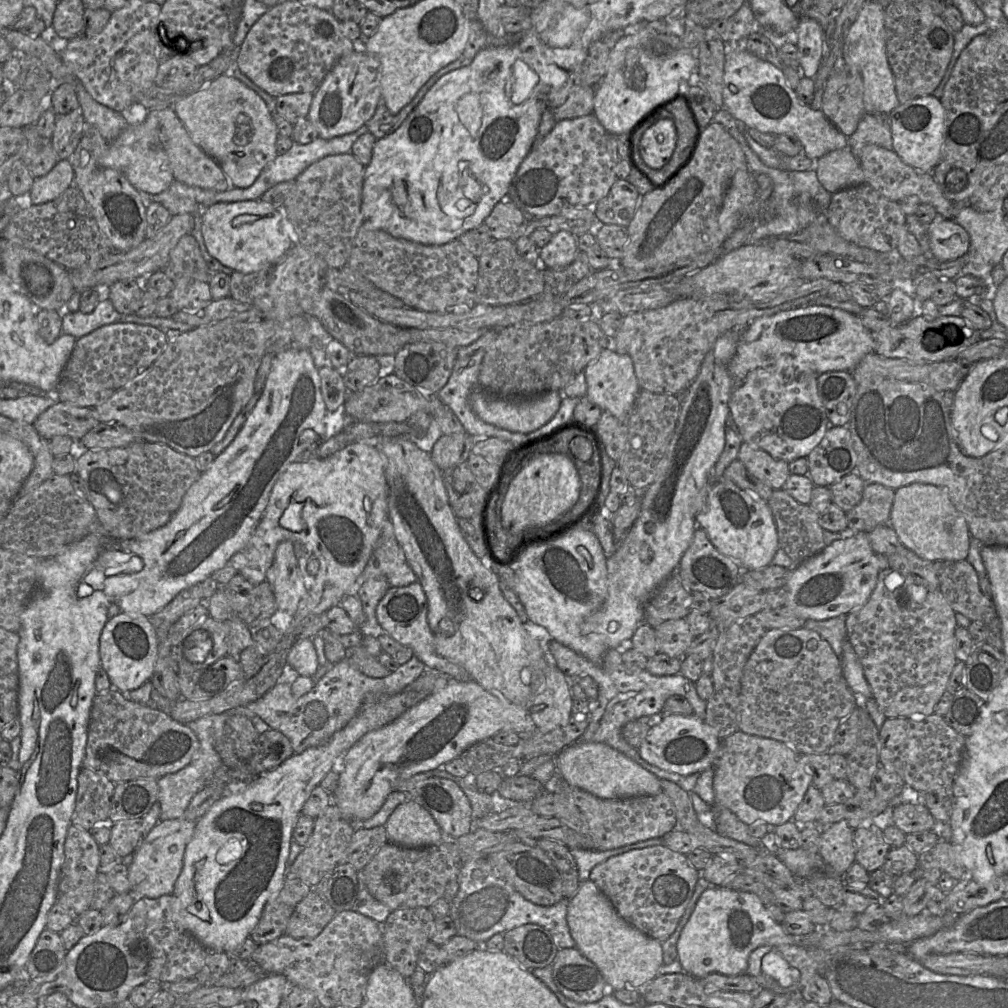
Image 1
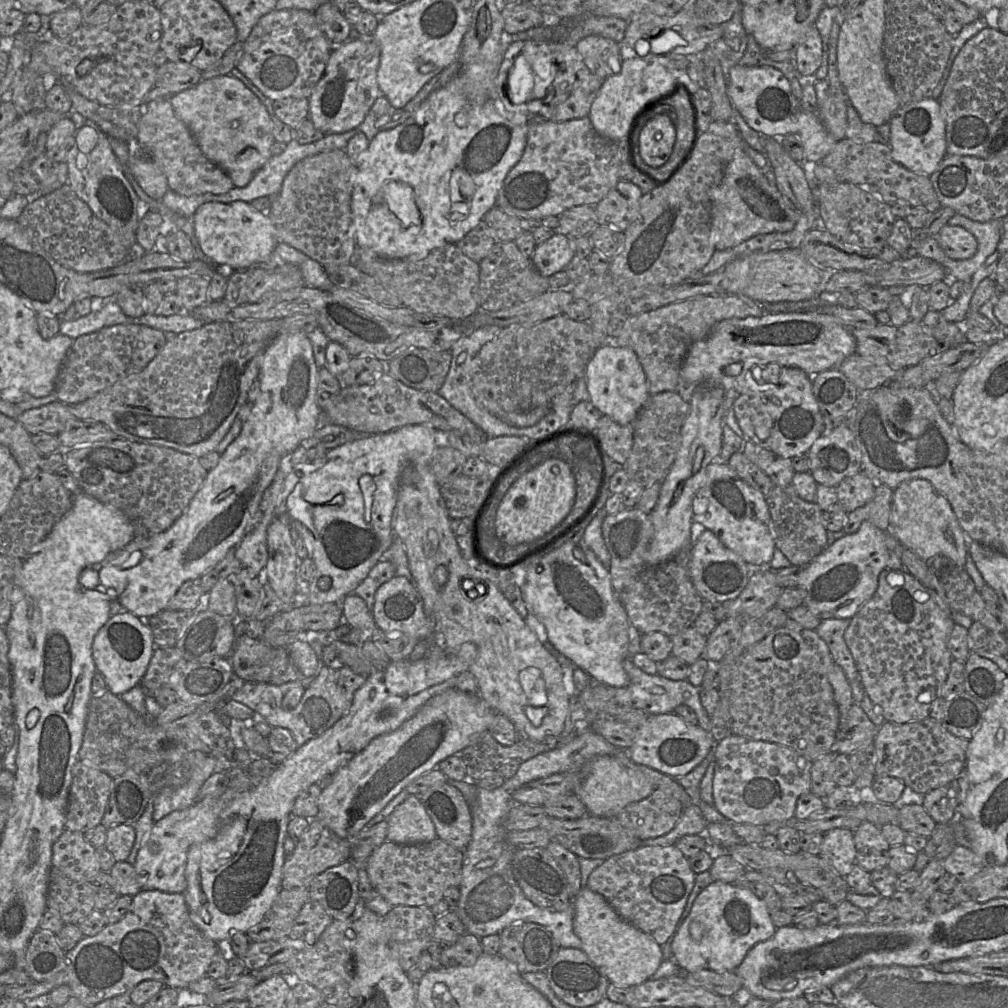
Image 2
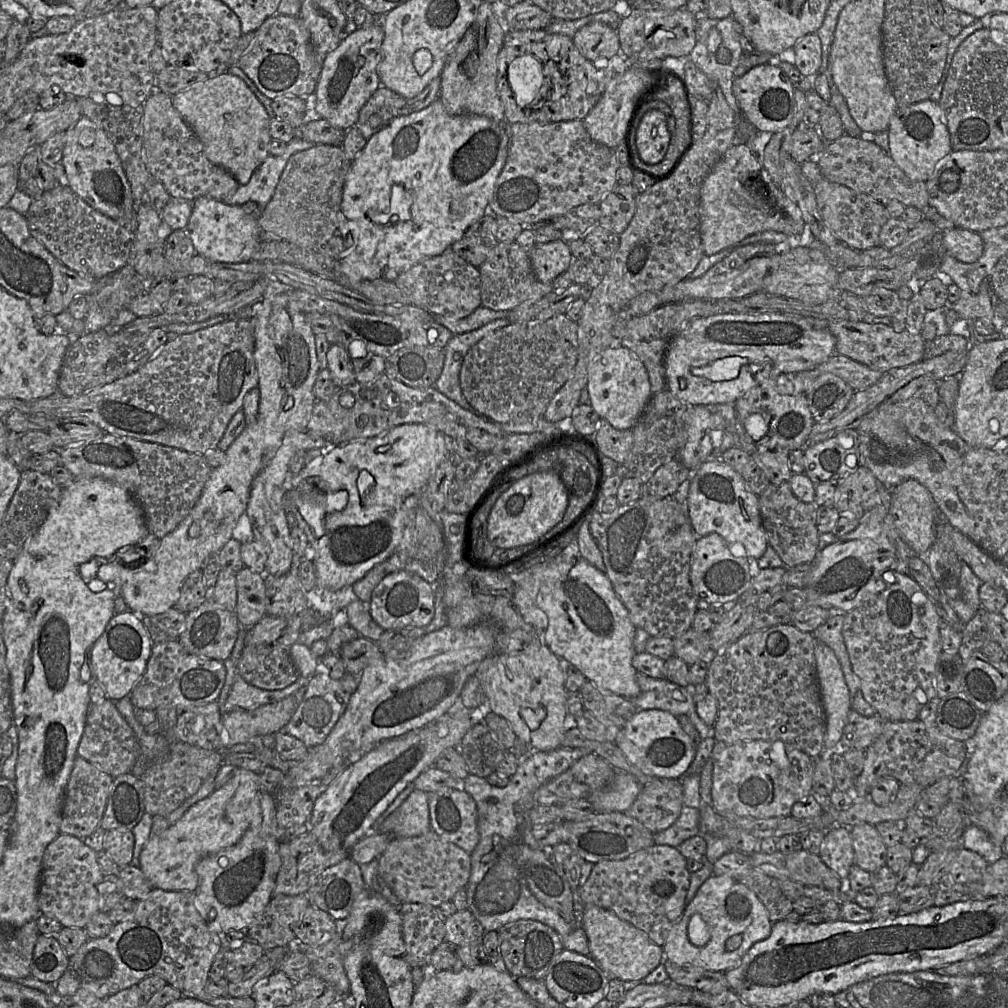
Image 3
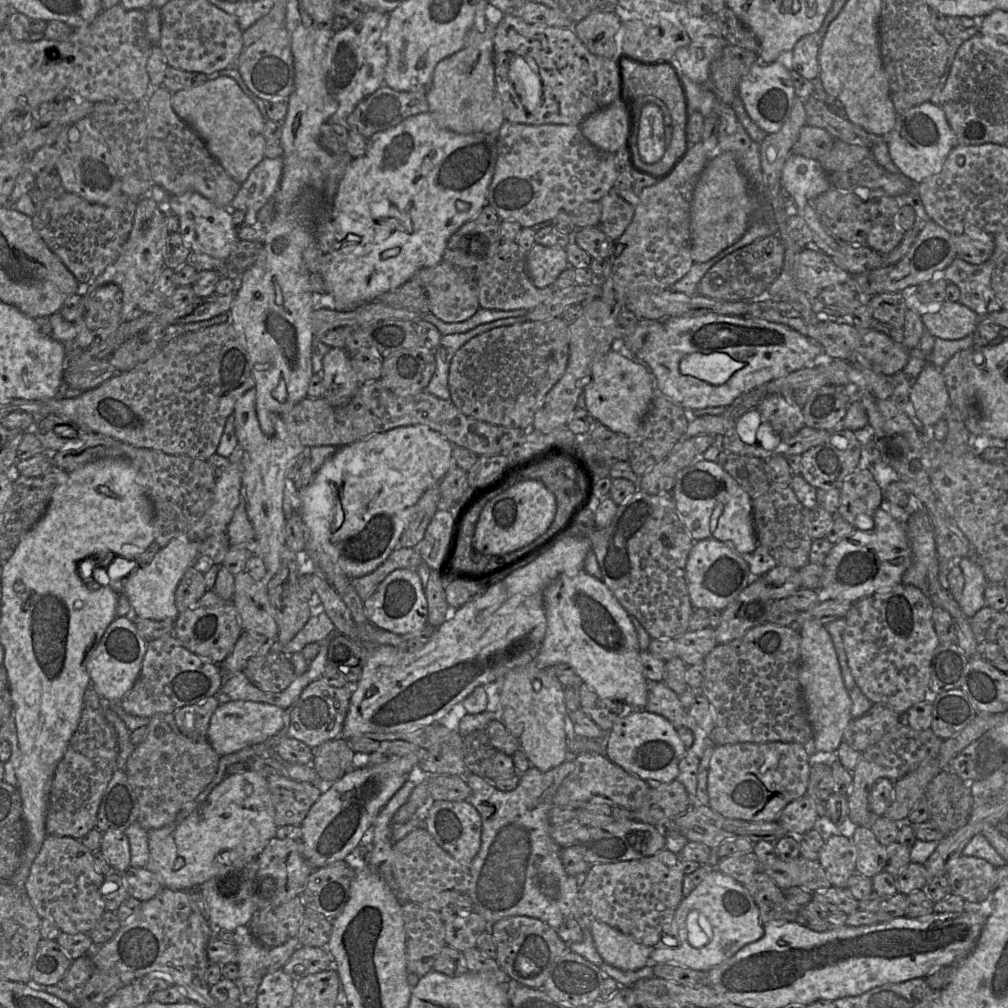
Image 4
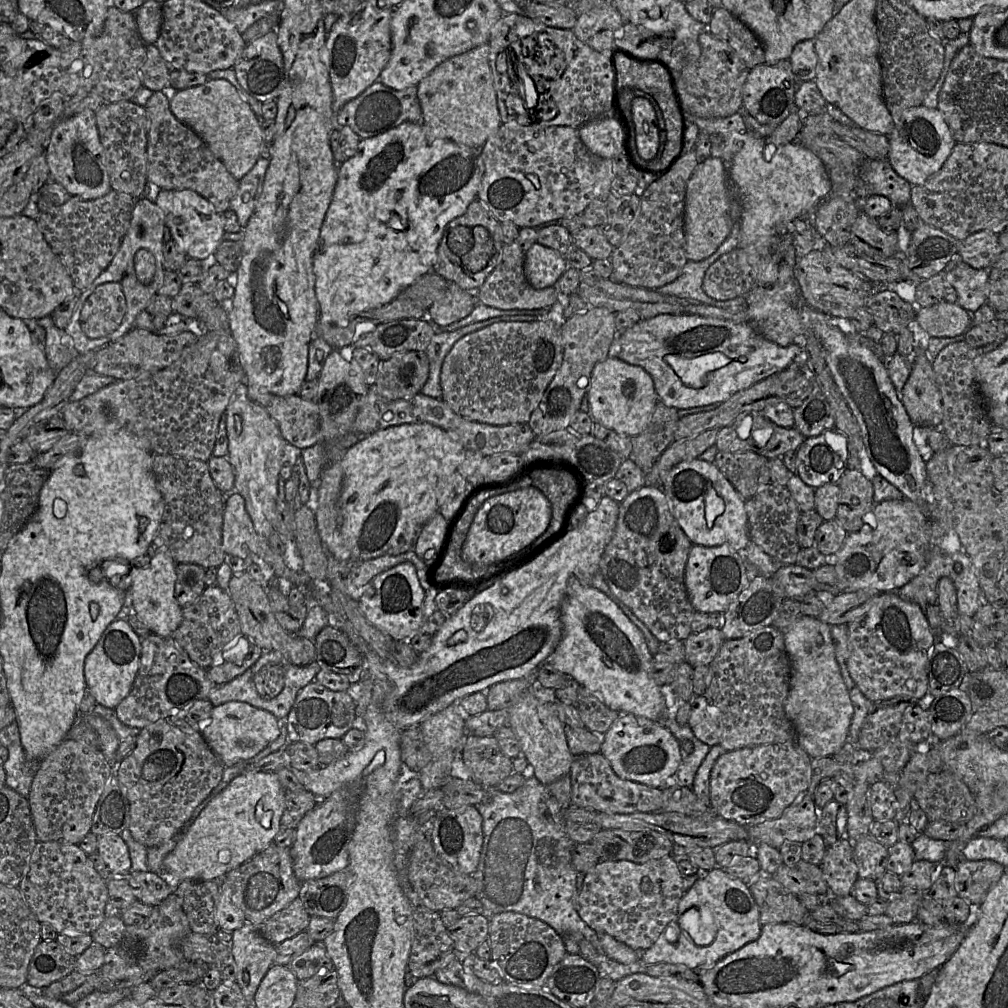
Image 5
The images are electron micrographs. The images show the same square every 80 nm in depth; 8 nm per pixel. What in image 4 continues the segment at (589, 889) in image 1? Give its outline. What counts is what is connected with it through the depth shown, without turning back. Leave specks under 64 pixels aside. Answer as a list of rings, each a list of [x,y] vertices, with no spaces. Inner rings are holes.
[[[590,920],[590,932],[597,952],[604,962],[623,971],[647,966],[654,948],[636,942],[616,928],[599,920]]]

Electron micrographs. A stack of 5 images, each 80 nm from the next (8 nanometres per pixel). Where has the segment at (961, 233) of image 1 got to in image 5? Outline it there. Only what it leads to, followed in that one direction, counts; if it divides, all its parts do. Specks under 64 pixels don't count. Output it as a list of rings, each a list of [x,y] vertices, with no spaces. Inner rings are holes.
[[[978,231],[958,242],[960,261],[974,269],[989,269],[1002,254],[998,235]]]

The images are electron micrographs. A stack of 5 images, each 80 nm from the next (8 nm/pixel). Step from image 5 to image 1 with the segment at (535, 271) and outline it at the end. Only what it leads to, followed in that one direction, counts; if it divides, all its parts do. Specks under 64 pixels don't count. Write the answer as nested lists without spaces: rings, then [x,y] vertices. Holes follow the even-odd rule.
[[[564,230],[553,231],[551,240],[539,250],[542,268],[564,269],[578,252],[577,236]]]

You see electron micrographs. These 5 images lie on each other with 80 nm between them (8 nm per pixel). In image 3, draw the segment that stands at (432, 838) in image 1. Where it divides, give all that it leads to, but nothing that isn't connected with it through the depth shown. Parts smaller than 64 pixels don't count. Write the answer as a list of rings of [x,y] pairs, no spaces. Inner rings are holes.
[[[414,789],[398,808],[398,822],[392,833],[396,838],[421,836],[431,830],[428,794]]]

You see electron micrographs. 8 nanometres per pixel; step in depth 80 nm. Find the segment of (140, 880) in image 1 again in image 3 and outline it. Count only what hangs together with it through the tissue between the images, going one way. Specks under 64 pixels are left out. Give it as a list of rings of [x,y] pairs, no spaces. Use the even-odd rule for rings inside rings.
[[[238,768],[223,786],[194,803],[173,825],[151,835],[139,857],[139,868],[153,888],[194,892],[198,884],[197,863],[236,844],[249,828],[260,828],[262,810],[257,774]]]

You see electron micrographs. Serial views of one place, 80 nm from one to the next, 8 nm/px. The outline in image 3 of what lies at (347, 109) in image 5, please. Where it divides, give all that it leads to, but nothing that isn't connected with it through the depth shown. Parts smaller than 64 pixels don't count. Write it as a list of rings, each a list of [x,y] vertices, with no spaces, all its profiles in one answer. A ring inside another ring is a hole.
[[[440,77],[435,78],[423,91],[412,98],[402,97],[381,85],[361,108],[354,127],[358,128],[368,141],[395,118],[418,112],[438,99],[440,83]]]

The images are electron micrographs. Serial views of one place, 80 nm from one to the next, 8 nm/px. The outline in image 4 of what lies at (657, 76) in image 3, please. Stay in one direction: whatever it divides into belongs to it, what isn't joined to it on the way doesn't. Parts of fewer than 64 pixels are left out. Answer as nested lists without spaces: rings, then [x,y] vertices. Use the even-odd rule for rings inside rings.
[[[617,97],[610,105],[586,117],[580,124],[583,136],[595,147],[616,153],[627,144],[631,97]]]

